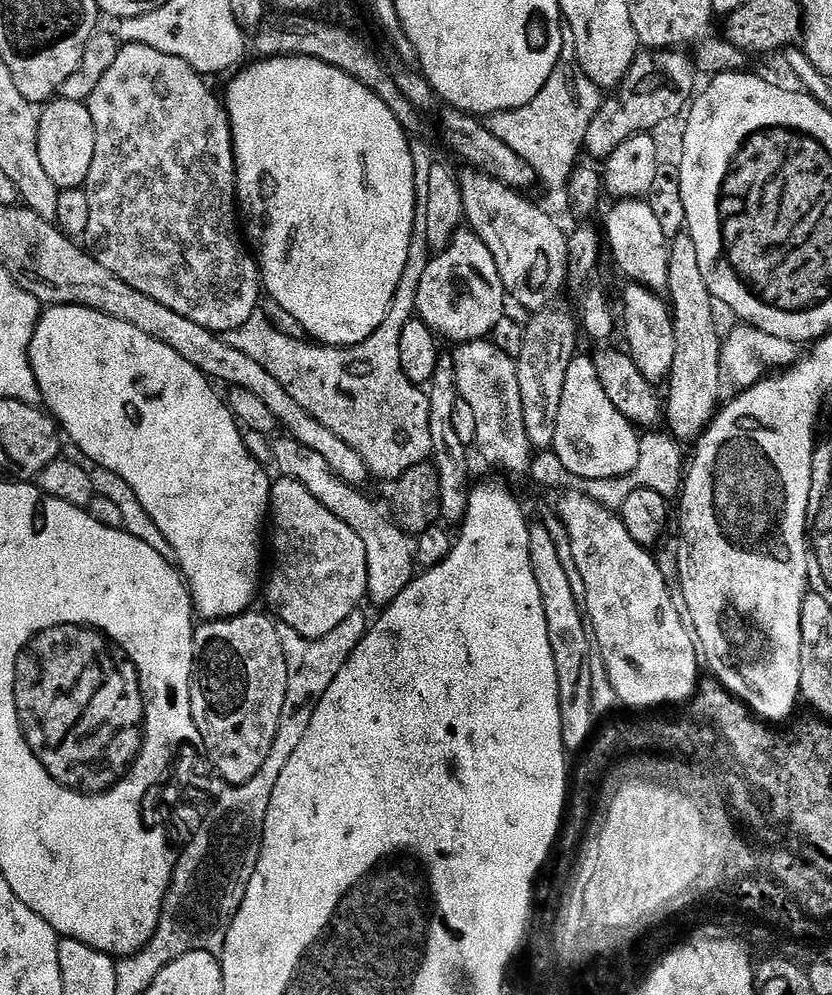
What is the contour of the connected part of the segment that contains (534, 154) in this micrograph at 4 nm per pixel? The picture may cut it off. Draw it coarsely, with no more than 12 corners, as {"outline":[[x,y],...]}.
{"outline":[[583,74],[575,112],[532,100],[486,124],[552,192],[567,189],[602,103]]}

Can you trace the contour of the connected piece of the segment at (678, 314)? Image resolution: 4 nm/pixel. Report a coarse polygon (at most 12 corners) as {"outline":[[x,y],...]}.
{"outline":[[674,238],[664,416],[686,442],[722,398],[722,336],[695,239]]}

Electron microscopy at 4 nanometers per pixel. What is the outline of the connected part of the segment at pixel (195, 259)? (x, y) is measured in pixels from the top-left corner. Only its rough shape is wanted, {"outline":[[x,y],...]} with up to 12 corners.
{"outline":[[125,43],[86,105],[90,251],[206,330],[260,308],[225,105]]}

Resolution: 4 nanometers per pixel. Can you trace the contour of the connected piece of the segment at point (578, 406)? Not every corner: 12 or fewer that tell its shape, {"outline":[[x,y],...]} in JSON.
{"outline":[[593,359],[569,364],[553,451],[575,478],[630,475],[640,440]]}

